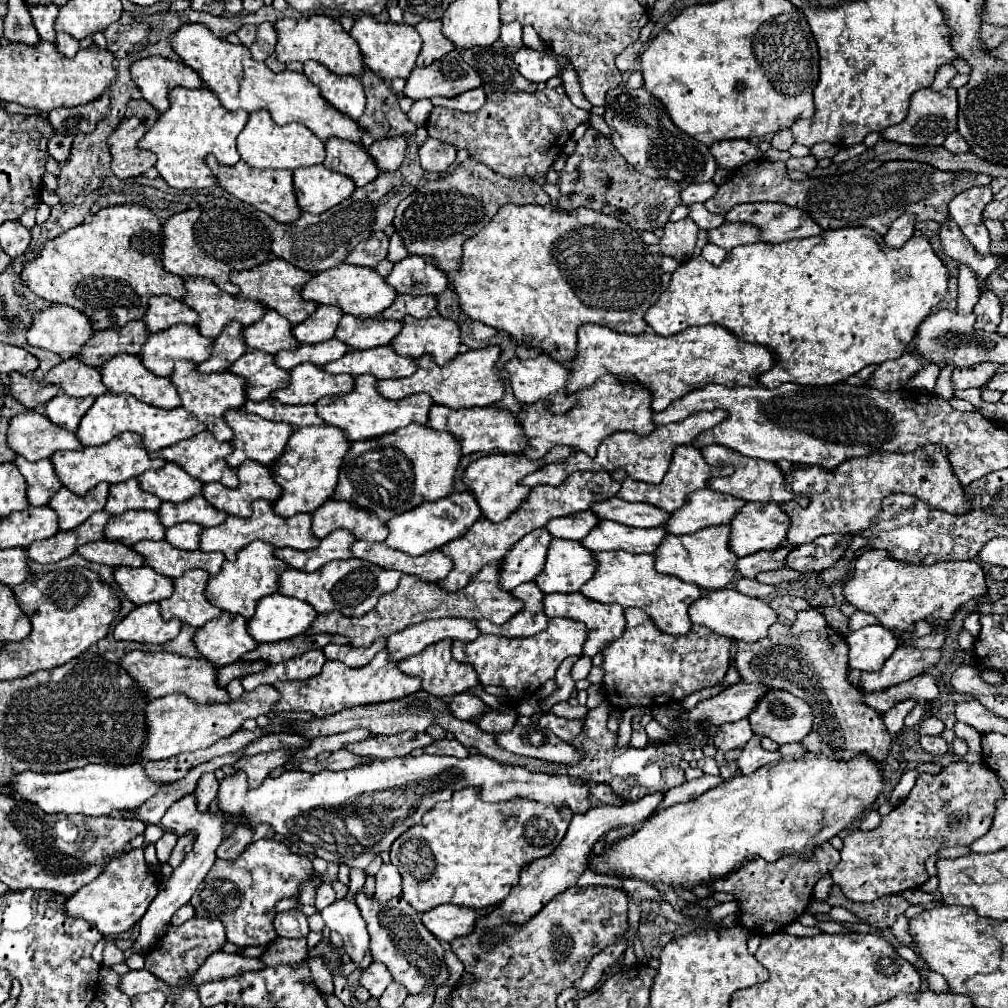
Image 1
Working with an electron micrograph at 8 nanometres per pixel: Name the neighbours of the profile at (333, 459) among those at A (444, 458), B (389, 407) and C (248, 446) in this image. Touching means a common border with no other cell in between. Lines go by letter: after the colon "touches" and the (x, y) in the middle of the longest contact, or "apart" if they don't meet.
A: touches (339, 471)
B: touches (339, 429)
C: touches (284, 447)

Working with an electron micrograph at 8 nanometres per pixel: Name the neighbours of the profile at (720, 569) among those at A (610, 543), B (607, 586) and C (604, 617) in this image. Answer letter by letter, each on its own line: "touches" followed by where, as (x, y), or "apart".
A: touches (660, 543)
B: touches (674, 575)
C: apart

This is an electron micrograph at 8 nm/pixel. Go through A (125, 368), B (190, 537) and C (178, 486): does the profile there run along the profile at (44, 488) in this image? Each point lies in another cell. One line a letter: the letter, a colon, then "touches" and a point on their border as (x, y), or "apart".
A: apart
B: apart
C: apart

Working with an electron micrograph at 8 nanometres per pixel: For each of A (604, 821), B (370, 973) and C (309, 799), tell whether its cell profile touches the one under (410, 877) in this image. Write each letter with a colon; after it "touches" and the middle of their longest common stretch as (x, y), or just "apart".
A: touches (538, 858)
B: apart
C: touches (485, 801)

